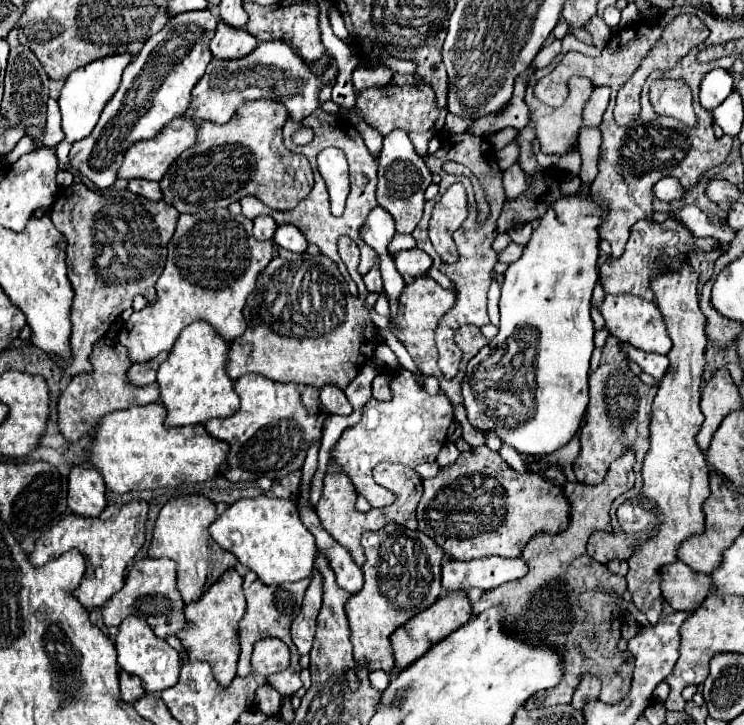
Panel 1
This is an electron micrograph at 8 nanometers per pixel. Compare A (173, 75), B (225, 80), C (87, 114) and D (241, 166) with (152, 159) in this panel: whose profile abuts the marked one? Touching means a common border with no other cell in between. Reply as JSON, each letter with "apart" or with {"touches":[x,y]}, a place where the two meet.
{"A":{"touches":[145,140]},"B":{"touches":[193,117]},"C":"apart","D":{"touches":[182,153]}}

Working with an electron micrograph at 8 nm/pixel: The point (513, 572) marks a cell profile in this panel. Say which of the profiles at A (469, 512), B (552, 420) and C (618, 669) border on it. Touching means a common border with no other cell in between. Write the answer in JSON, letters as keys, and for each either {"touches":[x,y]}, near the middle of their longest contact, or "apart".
{"A":{"touches":[485,556]},"B":"apart","C":{"touches":[512,580]}}

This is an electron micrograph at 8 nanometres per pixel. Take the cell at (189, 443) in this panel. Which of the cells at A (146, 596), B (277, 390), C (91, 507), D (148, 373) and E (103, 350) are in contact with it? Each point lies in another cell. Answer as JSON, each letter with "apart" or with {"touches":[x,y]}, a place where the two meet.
{"A":"apart","B":{"touches":[221,440]},"C":{"touches":[100,472]},"D":"apart","E":{"touches":[123,409]}}

